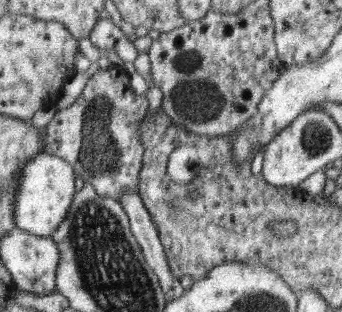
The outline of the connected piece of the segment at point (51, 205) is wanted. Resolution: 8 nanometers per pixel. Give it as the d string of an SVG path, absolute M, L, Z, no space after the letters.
M43 151L30 160L20 172L20 187L16 204L16 226L31 235L47 237L66 221L70 213L71 203L74 203L75 173L74 167L58 156Z

